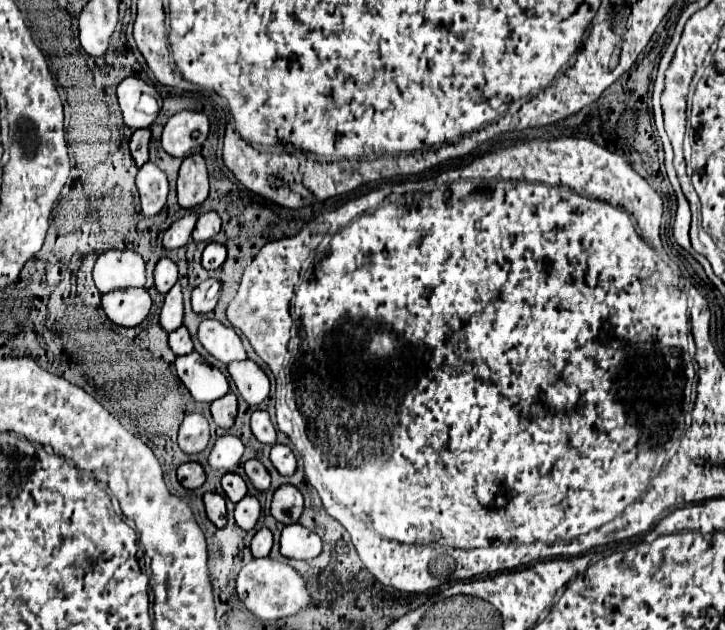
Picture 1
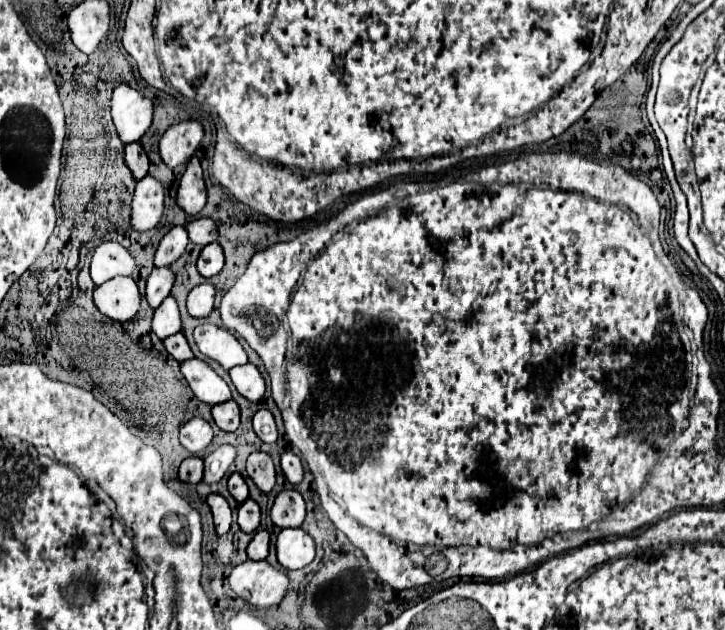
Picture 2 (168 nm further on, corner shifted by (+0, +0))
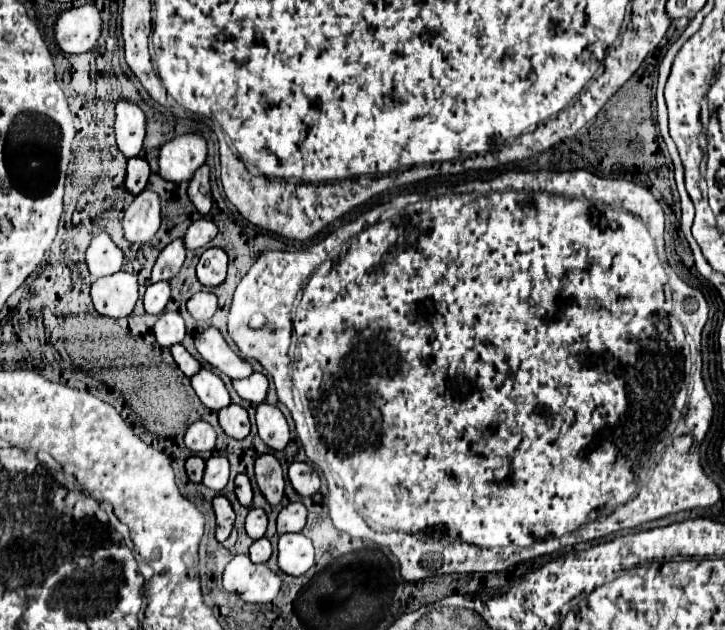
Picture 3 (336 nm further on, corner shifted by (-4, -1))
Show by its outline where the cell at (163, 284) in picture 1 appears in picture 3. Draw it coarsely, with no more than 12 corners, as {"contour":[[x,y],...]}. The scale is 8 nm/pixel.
{"contour":[[155,282],[143,298],[147,314],[161,314],[171,296],[169,282]]}

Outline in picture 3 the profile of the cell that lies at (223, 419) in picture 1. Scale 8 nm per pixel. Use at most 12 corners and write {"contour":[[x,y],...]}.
{"contour":[[239,404],[219,410],[219,424],[231,438],[249,434],[247,410]]}

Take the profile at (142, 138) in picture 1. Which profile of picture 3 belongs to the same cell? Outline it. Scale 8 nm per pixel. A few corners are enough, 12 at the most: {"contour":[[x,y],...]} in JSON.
{"contour":[[139,156],[127,162],[127,190],[139,194],[147,186],[149,164]]}

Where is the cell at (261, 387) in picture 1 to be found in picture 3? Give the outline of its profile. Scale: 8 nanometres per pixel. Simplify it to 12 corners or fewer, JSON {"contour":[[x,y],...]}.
{"contour":[[259,372],[233,380],[237,394],[251,404],[265,400],[267,378]]}

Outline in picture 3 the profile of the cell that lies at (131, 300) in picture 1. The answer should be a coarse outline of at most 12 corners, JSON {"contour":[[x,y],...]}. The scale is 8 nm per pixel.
{"contour":[[117,272],[91,286],[93,306],[127,318],[139,298],[137,278]]}

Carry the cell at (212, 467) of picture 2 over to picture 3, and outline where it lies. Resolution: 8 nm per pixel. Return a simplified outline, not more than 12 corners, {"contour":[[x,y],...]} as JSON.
{"contour":[[211,456],[203,484],[223,490],[229,480],[229,460]]}

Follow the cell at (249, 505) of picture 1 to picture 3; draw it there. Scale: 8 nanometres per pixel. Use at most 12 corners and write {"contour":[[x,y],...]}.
{"contour":[[251,508],[245,530],[253,540],[267,530],[265,510]]}

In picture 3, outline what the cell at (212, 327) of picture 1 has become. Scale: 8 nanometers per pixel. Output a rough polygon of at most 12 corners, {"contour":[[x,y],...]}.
{"contour":[[213,326],[195,340],[205,362],[229,378],[253,368]]}

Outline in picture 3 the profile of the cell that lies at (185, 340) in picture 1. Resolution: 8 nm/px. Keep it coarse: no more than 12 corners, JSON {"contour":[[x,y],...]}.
{"contour":[[171,346],[171,354],[185,376],[201,370],[201,364],[181,346]]}

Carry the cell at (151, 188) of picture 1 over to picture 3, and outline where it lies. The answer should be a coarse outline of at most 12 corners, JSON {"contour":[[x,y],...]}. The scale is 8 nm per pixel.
{"contour":[[135,196],[123,218],[125,240],[147,242],[161,226],[161,198]]}

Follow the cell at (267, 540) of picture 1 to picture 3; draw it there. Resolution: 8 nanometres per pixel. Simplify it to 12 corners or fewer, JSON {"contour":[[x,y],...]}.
{"contour":[[259,538],[249,548],[251,562],[263,564],[271,556],[271,542]]}

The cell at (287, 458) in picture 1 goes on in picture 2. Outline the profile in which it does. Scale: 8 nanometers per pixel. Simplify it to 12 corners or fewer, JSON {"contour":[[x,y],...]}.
{"contour":[[293,453],[281,457],[281,469],[291,485],[303,481],[301,459]]}

